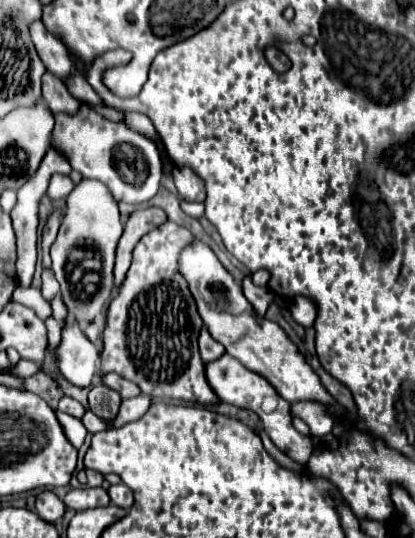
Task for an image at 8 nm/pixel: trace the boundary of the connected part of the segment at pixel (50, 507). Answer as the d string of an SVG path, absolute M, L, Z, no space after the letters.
M41 491L35 501L35 511L45 521L61 521L65 503L53 491Z

